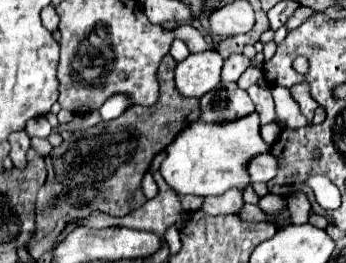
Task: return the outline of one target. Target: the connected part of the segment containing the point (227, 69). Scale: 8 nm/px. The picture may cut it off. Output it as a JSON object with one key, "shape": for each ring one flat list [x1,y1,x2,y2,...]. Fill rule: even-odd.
{"shape":[[234,53,224,61,224,69,222,69,222,81,238,81,238,77,248,69,248,67,256,67,262,63,262,53,256,55,256,61,248,61,244,55]]}

